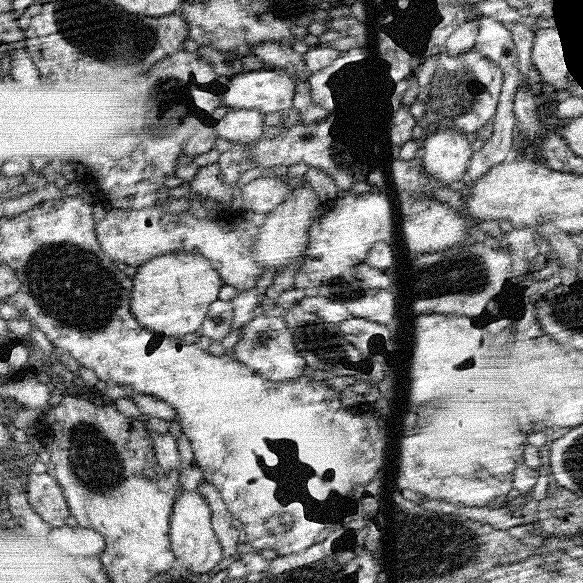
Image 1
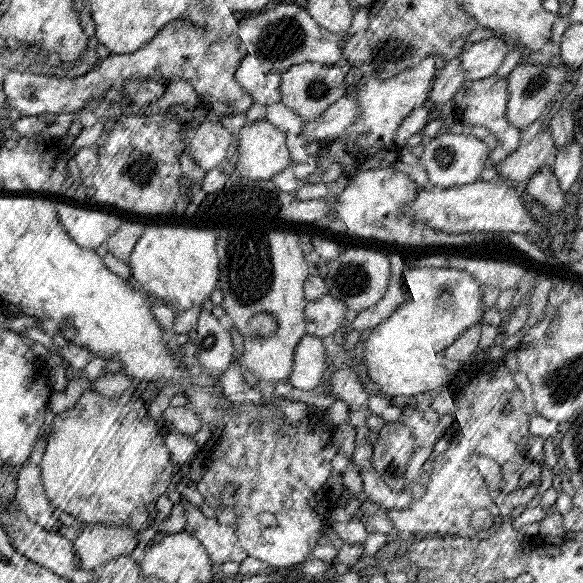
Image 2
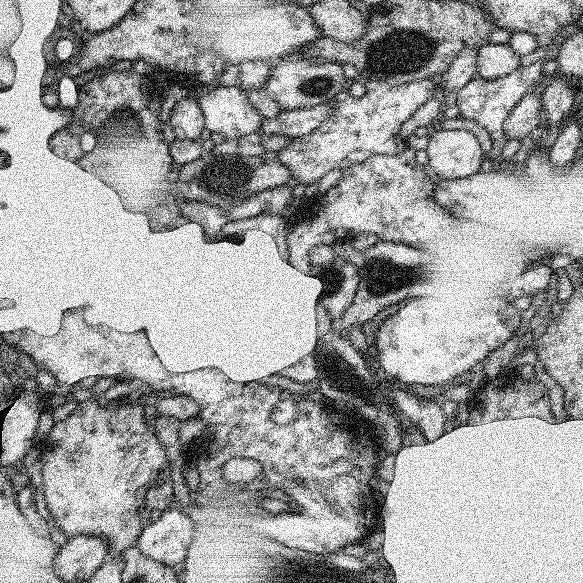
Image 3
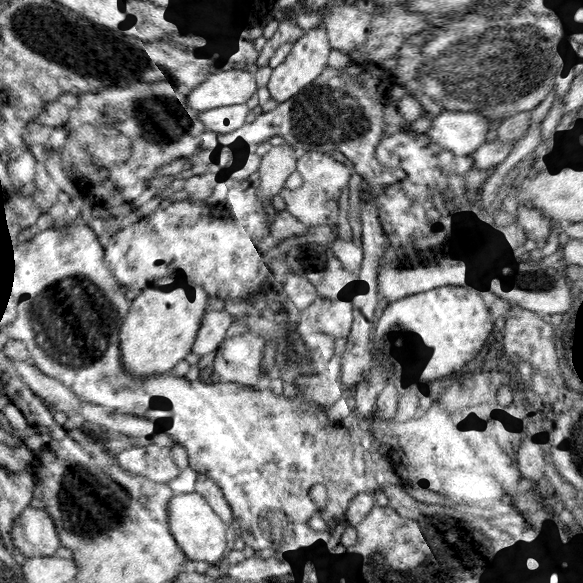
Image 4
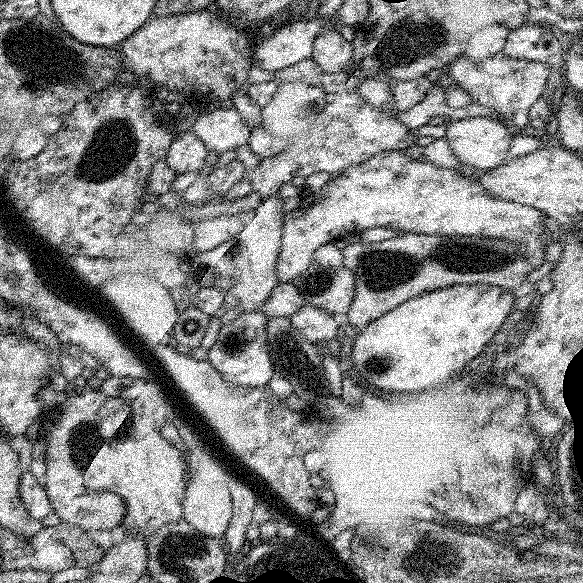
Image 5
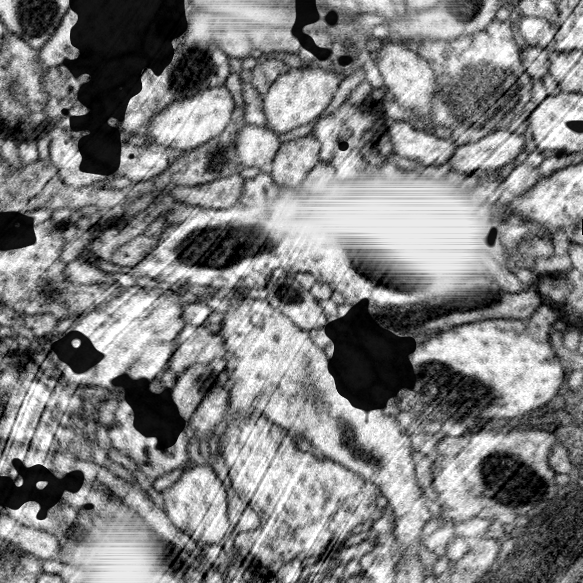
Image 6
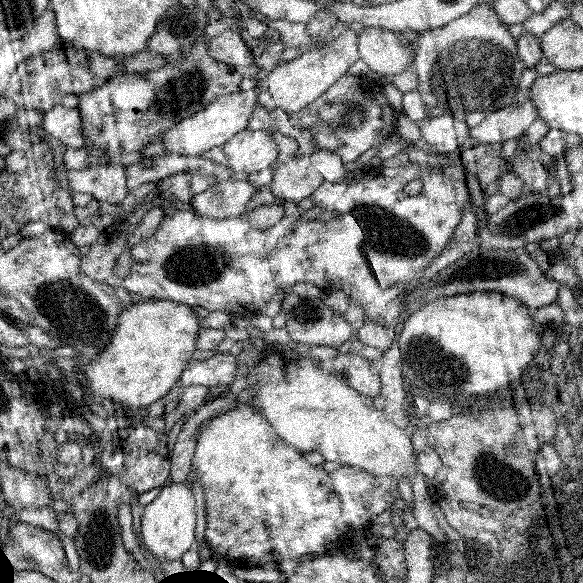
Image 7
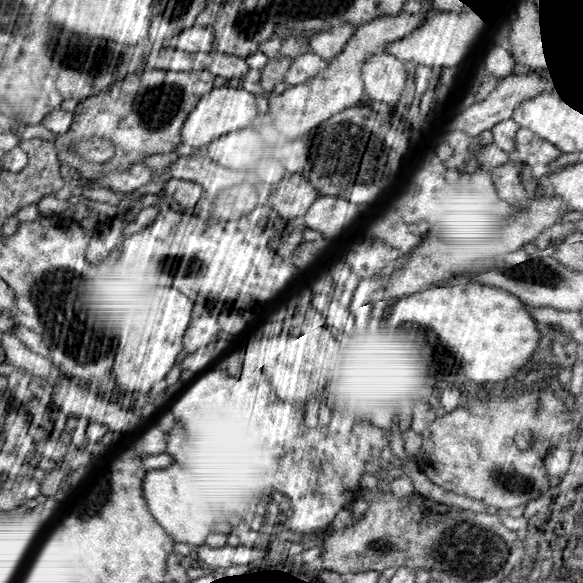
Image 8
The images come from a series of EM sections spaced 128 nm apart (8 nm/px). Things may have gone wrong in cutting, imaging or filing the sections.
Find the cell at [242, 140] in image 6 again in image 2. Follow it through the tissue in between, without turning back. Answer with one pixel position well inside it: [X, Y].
[207, 145]

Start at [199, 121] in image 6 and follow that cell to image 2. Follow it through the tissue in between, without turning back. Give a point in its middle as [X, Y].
[263, 152]

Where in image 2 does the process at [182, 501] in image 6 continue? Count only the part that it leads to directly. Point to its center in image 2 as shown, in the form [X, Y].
[180, 560]

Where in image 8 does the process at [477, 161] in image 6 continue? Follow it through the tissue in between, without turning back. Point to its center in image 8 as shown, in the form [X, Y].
[513, 89]

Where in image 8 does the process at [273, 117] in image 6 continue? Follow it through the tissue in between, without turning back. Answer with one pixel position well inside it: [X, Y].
[302, 108]

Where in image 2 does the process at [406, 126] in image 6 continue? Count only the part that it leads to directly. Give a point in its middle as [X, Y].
[449, 161]

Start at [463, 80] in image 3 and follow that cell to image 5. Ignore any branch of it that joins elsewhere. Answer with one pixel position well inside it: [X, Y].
[488, 43]

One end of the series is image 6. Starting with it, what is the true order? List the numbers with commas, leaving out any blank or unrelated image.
6, 7, 8, 4, 1, 5, 3, 2

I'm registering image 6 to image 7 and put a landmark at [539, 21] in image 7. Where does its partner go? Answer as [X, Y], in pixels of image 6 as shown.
[554, 46]

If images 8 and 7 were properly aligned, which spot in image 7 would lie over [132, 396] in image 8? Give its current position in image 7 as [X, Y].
[138, 395]

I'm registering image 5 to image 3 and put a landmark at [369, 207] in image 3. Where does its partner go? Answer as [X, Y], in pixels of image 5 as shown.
[374, 204]

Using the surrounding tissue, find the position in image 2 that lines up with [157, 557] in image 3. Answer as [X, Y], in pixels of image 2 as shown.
[170, 574]

